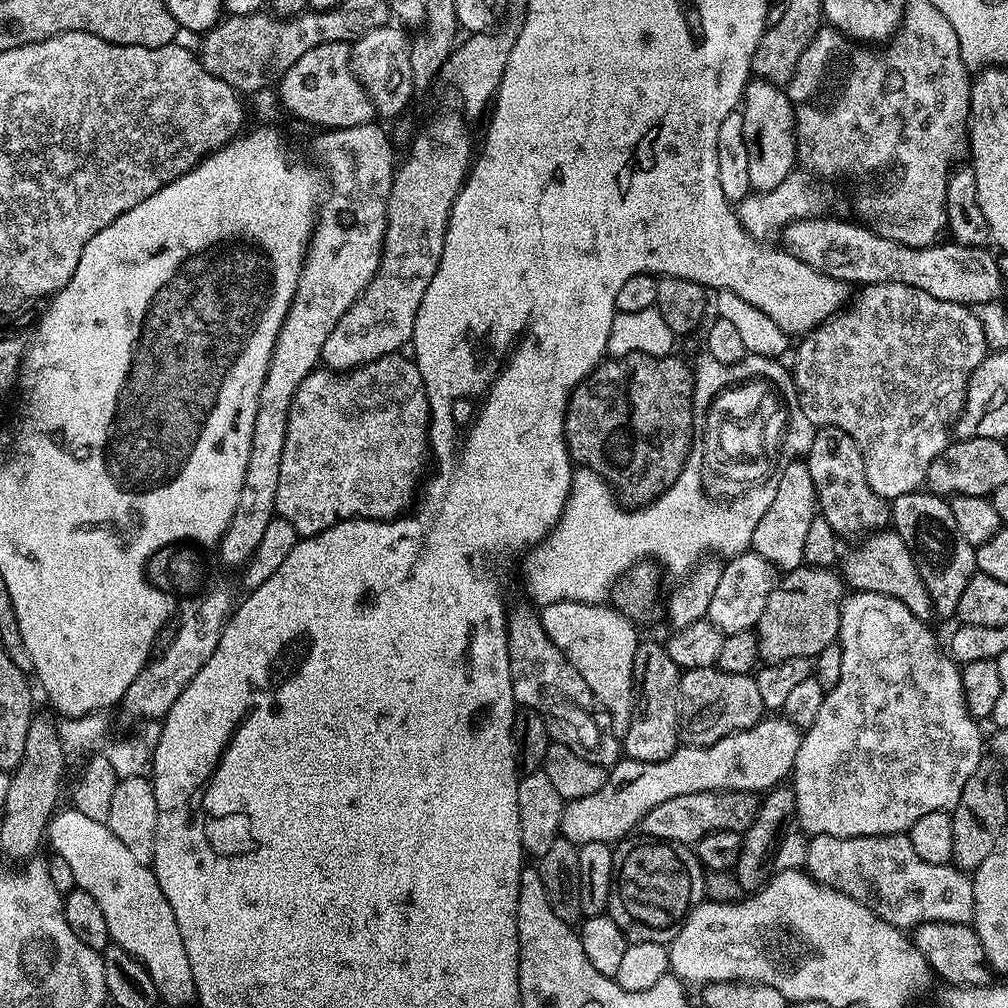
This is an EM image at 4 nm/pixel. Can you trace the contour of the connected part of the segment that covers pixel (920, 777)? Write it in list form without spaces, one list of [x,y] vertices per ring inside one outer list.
[[[857,592],[845,595],[844,605],[840,608],[840,635],[838,643],[842,649],[842,678],[825,695],[818,718],[803,733],[800,749],[792,763],[790,783],[796,795],[795,819],[813,836],[894,836],[907,833],[908,829],[926,814],[948,812],[958,802],[962,786],[974,774],[986,752],[986,740],[980,737],[981,725],[968,713],[962,694],[960,668],[947,651],[936,645],[929,625],[894,598],[877,592]]]

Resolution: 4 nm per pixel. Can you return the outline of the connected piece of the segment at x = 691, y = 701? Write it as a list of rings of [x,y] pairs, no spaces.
[[[717,666],[681,671],[680,739],[685,745],[709,748],[722,738],[750,730],[765,716],[766,709],[755,675],[730,674]]]

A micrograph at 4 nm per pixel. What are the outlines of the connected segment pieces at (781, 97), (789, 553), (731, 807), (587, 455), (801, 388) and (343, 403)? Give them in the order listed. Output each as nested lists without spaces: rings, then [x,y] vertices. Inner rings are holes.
[[[759,78],[749,79],[742,101],[746,154],[750,162],[752,192],[769,192],[778,186],[797,167],[796,119],[787,91],[781,85]]]
[[[793,459],[791,463],[785,463],[778,482],[778,492],[774,494],[766,514],[762,514],[762,522],[758,522],[754,528],[751,551],[769,560],[777,570],[793,572],[804,564],[806,534],[816,515],[818,499],[808,465],[803,459]]]
[[[699,792],[698,794],[682,794],[678,798],[670,798],[670,802],[662,802],[662,806],[654,806],[654,810],[650,810],[650,814],[646,814],[641,818],[638,825],[638,832],[641,832],[641,837],[647,838],[652,842],[667,842],[669,844],[682,844],[685,846],[694,846],[700,841],[706,834],[711,832],[717,832],[718,830],[730,830],[731,832],[743,833],[752,825],[754,818],[760,810],[761,797],[755,792]]]
[[[635,352],[629,356],[605,358],[577,388],[573,388],[568,400],[564,441],[568,444],[569,456],[577,465],[597,472],[625,501],[633,500],[631,503],[636,506],[662,496],[678,474],[682,474],[692,451],[694,372],[690,364],[679,360],[678,356],[649,358]]]
[[[870,284],[857,292],[846,310],[801,339],[804,341],[796,352],[794,367],[796,391],[805,401],[832,400],[835,427],[854,438],[874,494],[895,502],[899,496],[907,498],[927,481],[934,458],[943,454],[950,443],[950,429],[964,408],[968,379],[990,349],[979,315],[971,307],[942,302],[905,284]],[[864,396],[924,396],[924,412],[908,408],[908,404],[896,404],[896,400],[888,400],[888,408],[880,408],[880,400],[864,400]]]
[[[393,354],[362,364],[343,374],[335,370],[311,371],[297,386],[289,406],[286,442],[282,450],[282,466],[278,474],[278,494],[276,495],[276,516],[294,526],[297,537],[313,536],[343,520],[395,520],[405,511],[408,499],[412,496],[412,487],[416,484],[416,475],[424,468],[424,456],[429,455],[428,395],[424,389],[424,379],[418,370],[415,359],[404,357],[404,354]]]

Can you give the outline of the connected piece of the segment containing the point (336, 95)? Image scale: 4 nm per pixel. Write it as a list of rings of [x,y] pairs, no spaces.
[[[319,44],[314,50],[306,50],[280,77],[278,100],[298,119],[321,124],[318,126],[324,130],[362,126],[374,120],[372,100],[352,70],[352,49],[348,44]]]

